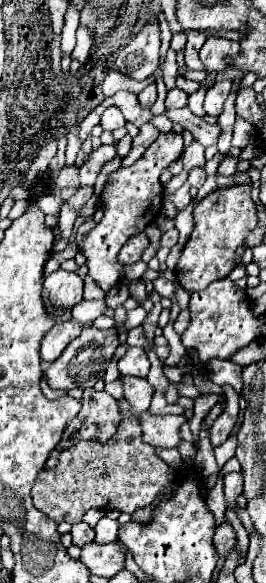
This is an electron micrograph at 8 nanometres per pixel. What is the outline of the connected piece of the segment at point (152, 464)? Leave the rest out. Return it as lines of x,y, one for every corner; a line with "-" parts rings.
124,419
106,445
80,441
72,449
62,451
60,463
54,469
44,469
36,477
32,501
36,509
56,523
80,523
88,509
134,513
136,509
152,505
174,475
176,471
156,455
156,449
142,441
140,421

